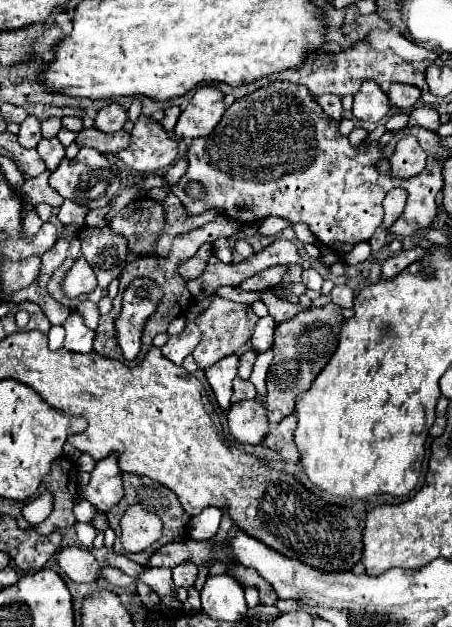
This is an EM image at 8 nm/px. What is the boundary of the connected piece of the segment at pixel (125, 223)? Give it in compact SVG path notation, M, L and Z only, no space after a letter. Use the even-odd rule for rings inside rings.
M144 197L120 209L110 221L110 231L112 235L122 235L134 255L148 256L156 249L158 237L164 229L164 221L164 207ZM134 235L140 235L142 239L136 239Z

